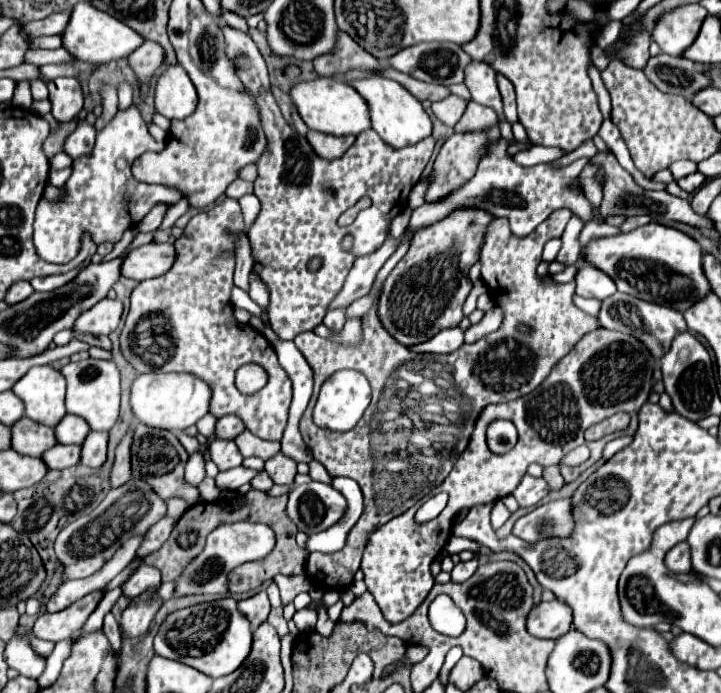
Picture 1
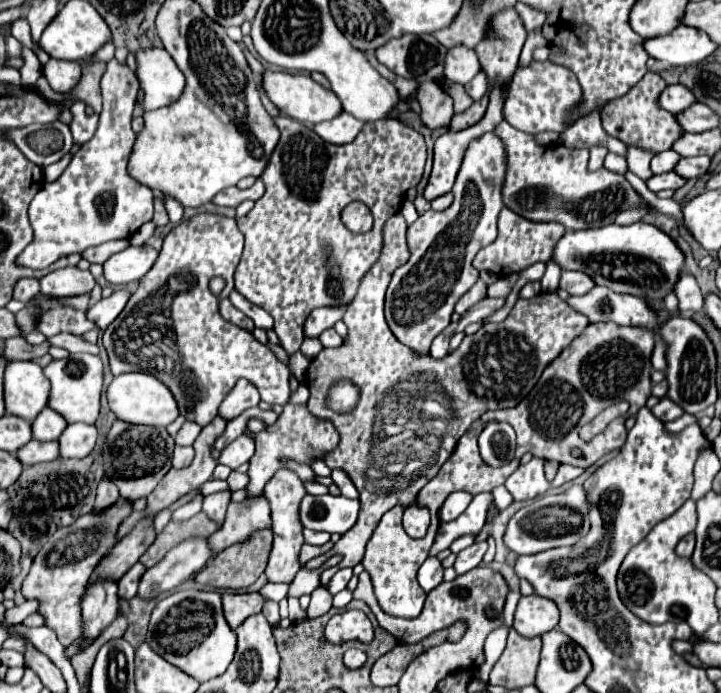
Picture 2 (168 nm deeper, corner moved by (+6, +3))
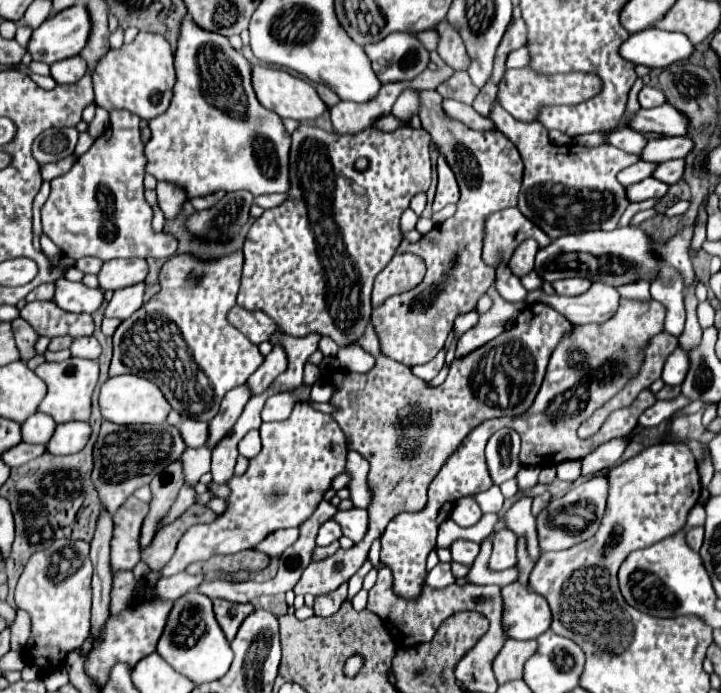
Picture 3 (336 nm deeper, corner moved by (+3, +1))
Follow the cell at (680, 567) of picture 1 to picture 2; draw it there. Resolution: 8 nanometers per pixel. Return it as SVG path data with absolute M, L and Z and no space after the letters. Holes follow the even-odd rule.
M688 534L688 536L684 536L680 542L678 542L678 546L676 546L676 554L678 556L686 556L686 558L690 558L692 556L692 550L694 550L694 534Z

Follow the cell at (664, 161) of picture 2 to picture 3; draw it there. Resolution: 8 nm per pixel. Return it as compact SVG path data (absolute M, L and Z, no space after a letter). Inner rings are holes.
M639 160L637 164L623 168L623 170L617 174L617 180L619 180L623 186L635 184L635 182L639 182L639 180L651 176L651 172L655 170L655 166L657 166L657 164L651 164L651 162L643 162L643 160Z

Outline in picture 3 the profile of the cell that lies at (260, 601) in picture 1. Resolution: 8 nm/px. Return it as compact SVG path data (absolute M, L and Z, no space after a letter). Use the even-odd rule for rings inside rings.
M221 598L213 600L213 612L229 642L235 638L235 634L241 626L241 620L245 620L253 610L255 610L253 604L235 604L235 602L227 602Z

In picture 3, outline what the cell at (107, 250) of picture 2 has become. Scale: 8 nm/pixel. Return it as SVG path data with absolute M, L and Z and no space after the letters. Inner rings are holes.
M85 257L75 262L75 268L81 270L83 274L97 274L101 270L103 262L101 260L95 260L93 257Z

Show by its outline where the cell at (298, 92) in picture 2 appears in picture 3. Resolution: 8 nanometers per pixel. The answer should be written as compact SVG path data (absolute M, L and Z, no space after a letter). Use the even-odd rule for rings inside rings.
M251 66L251 84L255 90L257 100L267 108L273 110L275 114L279 114L281 118L293 118L293 120L313 120L317 116L321 116L327 106L325 102L319 98L319 94L315 92L315 88L301 80L295 78L291 74L287 74L285 70L277 70L277 68L267 68L267 66Z

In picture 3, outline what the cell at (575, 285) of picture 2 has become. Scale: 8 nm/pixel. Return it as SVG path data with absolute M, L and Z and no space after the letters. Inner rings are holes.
M567 278L567 280L557 280L551 286L553 286L553 290L557 294L563 294L563 296L565 294L567 296L579 296L579 294L583 294L583 292L589 290L591 282L589 280L579 280L579 278Z

